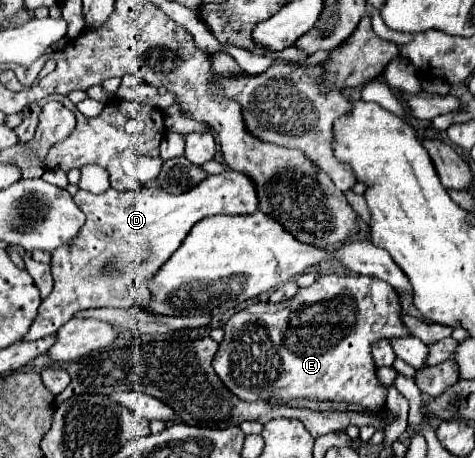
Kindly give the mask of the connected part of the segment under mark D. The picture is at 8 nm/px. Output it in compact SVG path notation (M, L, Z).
M226 168L222 174L208 176L196 188L184 194L168 194L158 186L144 186L132 192L118 192L114 188L108 188L102 194L78 190L74 196L74 202L86 214L86 224L66 246L60 246L58 250L50 252L54 290L46 300L42 300L38 308L38 316L24 340L38 340L38 338L56 334L66 320L70 320L76 312L86 308L148 306L150 304L148 284L152 282L154 274L164 266L164 262L180 248L180 244L184 242L192 226L202 218L208 218L214 214L250 214L258 208L258 194L254 190L254 182L250 182L246 174Z

